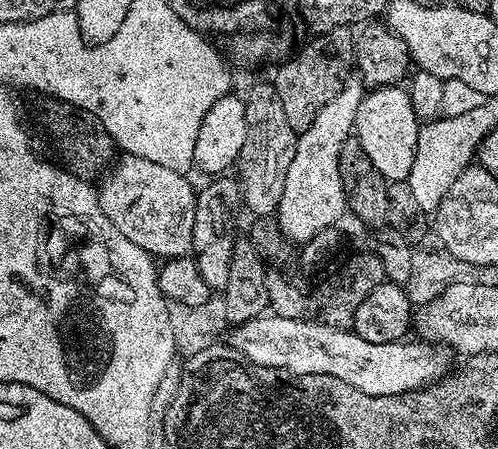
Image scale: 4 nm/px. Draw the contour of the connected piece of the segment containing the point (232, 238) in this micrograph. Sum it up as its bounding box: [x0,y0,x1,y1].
[191,175,242,291]

